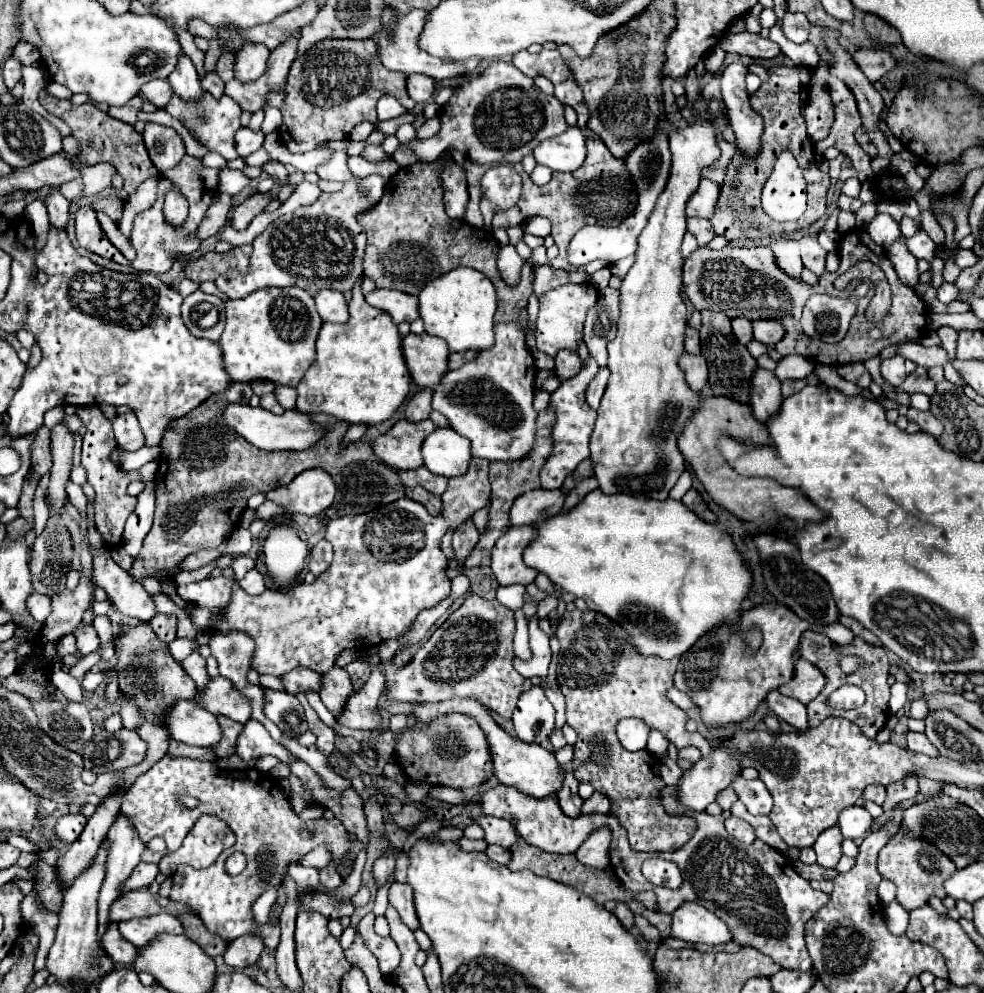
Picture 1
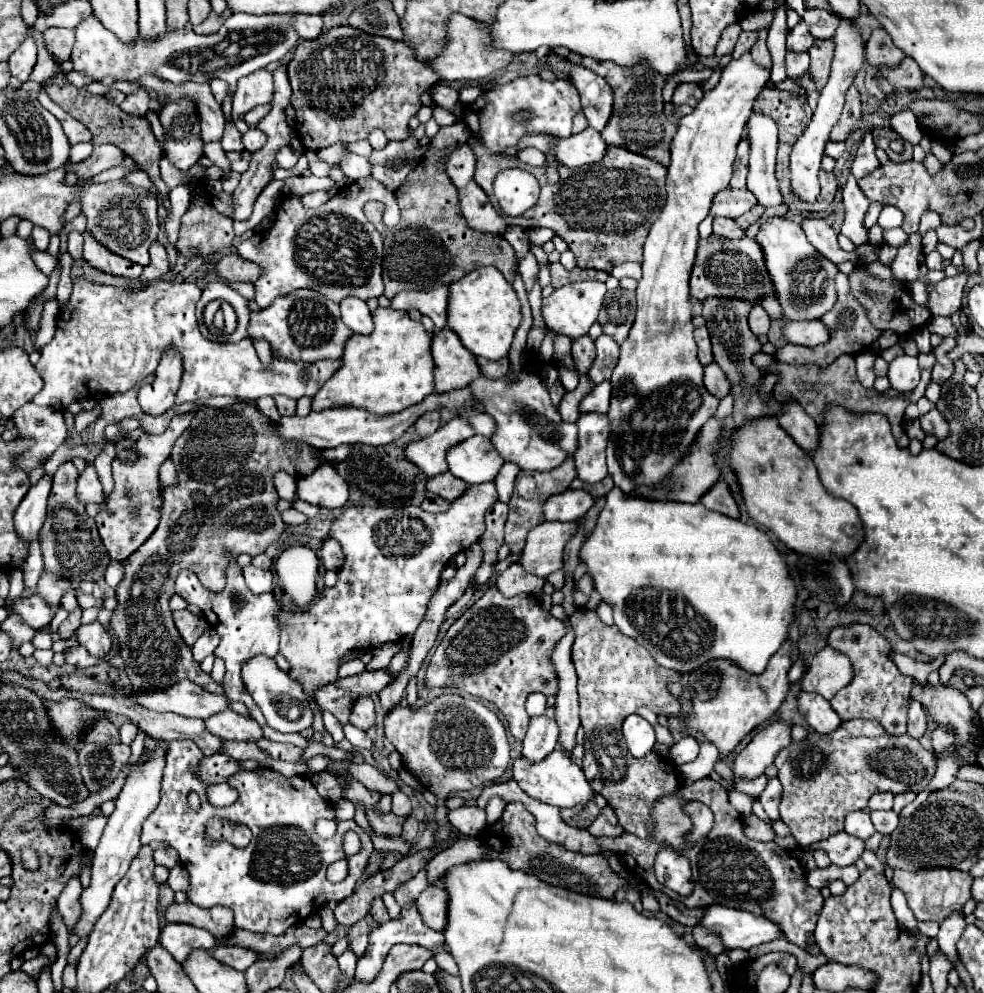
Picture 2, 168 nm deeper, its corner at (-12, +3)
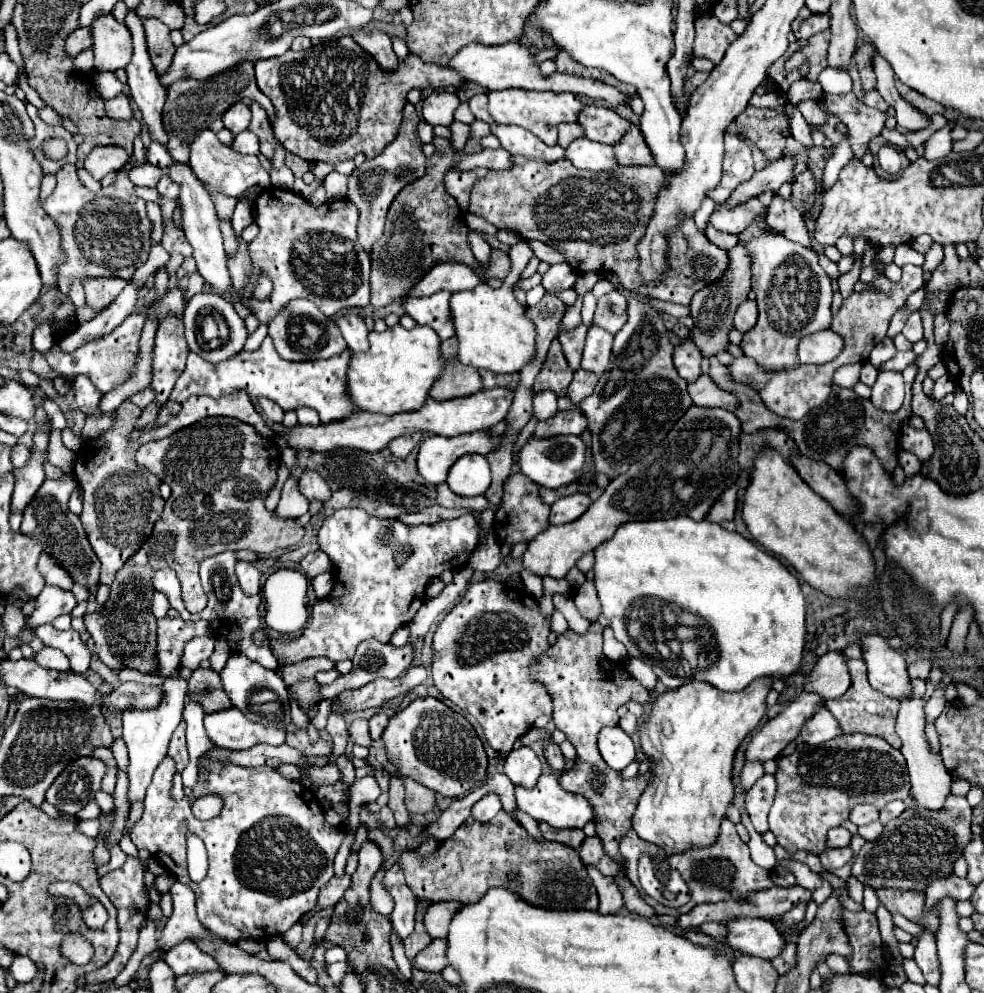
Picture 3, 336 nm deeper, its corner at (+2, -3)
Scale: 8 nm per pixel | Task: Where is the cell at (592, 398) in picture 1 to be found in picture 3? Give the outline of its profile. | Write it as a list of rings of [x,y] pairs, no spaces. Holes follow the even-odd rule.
[[[580,410],[558,412],[556,416],[552,416],[544,422],[538,422],[532,438],[552,438],[552,436],[560,436],[560,434],[580,436],[586,428],[588,428],[588,422]]]

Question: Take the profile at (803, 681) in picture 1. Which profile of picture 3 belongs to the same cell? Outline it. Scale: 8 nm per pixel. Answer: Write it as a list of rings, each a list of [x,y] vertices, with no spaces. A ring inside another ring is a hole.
[[[840,652],[824,654],[804,684],[804,690],[816,692],[826,700],[840,698],[848,688],[850,688],[850,672]]]

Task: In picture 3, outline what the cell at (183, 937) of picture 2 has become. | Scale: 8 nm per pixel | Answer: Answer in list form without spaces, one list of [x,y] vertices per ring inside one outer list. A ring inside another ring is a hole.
[[[182,942],[164,952],[166,964],[174,974],[198,974],[198,972],[222,972],[222,966],[208,954],[204,954],[196,942]]]

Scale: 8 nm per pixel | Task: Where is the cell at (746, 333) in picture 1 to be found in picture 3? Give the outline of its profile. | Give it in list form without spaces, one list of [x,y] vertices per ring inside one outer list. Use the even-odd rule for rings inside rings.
[[[746,300],[738,306],[736,310],[736,316],[734,316],[734,326],[740,330],[740,332],[748,332],[758,320],[758,308],[756,308],[756,302],[752,300]]]

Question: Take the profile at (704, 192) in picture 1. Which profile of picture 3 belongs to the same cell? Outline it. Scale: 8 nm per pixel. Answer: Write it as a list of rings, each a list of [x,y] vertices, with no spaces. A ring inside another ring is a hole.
[[[750,200],[746,204],[740,204],[736,208],[722,208],[722,204],[716,206],[714,214],[710,216],[710,224],[716,230],[728,232],[728,234],[742,234],[756,218],[766,214],[766,206],[760,204],[760,200]]]

